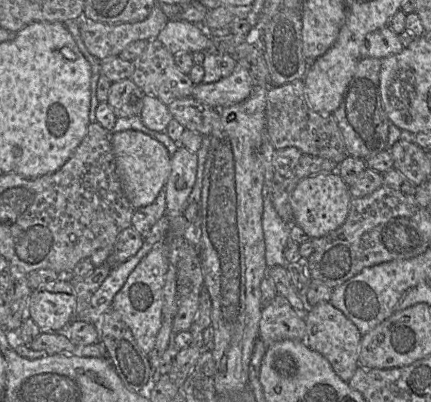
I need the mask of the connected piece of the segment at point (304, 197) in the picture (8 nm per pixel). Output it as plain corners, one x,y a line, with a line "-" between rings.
337,172
318,173
303,178
290,195
293,221
311,239
325,236
345,222
351,199
349,186

